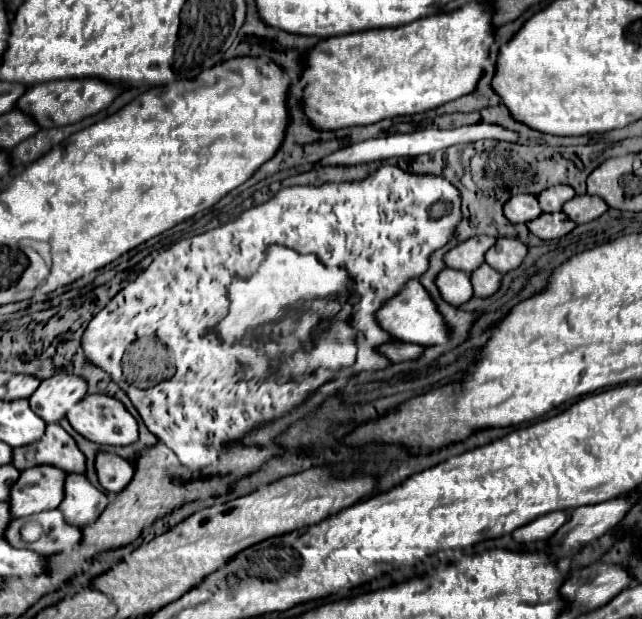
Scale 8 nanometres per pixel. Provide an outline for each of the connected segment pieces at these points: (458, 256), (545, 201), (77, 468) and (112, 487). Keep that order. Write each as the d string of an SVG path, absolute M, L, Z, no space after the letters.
M475 236L467 238L465 242L457 244L451 248L445 256L443 262L447 268L453 270L463 270L463 272L473 272L479 264L485 262L485 252L495 244L495 238L491 236Z
M557 184L557 186L551 186L551 188L543 190L543 194L539 194L537 200L539 200L543 212L559 212L561 206L567 200L571 200L573 196L575 196L575 190L571 186Z
M47 424L43 438L33 442L31 448L35 448L35 456L31 460L25 460L25 448L13 452L13 464L17 468L49 464L61 468L63 472L85 472L85 456L77 448L75 440L59 424Z
M97 452L95 470L101 488L107 492L121 492L133 478L133 466L125 458L111 452Z

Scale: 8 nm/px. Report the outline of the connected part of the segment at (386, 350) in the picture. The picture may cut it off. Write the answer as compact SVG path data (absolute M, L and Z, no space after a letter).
M389 340L387 344L381 344L377 348L379 354L383 354L385 358L389 358L391 362L403 362L403 360L413 360L423 352L423 346L417 344L407 344L407 342L399 342L399 340Z

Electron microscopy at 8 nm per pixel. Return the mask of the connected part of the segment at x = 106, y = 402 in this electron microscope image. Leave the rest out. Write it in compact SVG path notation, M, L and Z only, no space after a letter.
M87 394L81 398L69 412L67 420L77 430L81 436L87 440L93 440L97 444L107 444L107 446L129 446L137 440L137 420L129 414L129 410L119 402L117 398L105 396L105 394Z

